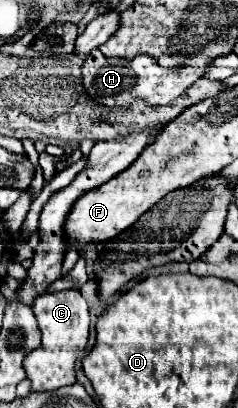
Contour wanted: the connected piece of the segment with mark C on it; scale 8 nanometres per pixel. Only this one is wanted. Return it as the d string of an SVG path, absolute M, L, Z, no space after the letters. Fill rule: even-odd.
M76 289L60 293L44 293L36 297L32 309L34 315L38 317L38 325L42 331L40 347L24 357L24 369L26 377L32 383L32 391L56 391L60 387L76 383L74 363L78 355L86 349L88 329L90 329L90 313L86 299Z

